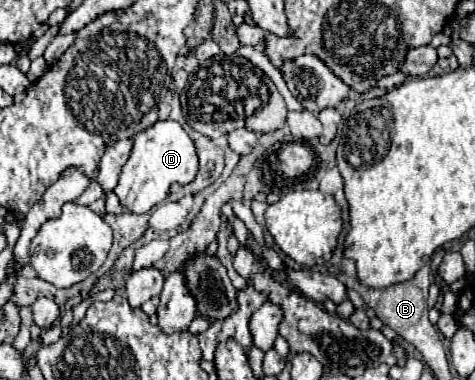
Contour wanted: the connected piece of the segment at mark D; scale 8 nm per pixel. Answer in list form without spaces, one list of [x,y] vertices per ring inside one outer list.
[[[158,120],[152,128],[146,128],[134,136],[134,148],[128,162],[122,166],[118,186],[114,194],[120,198],[120,204],[134,214],[146,214],[152,206],[160,204],[172,184],[190,184],[198,172],[198,156],[192,140],[182,130],[178,122]]]

